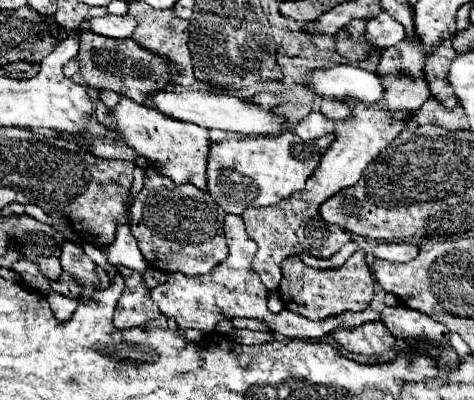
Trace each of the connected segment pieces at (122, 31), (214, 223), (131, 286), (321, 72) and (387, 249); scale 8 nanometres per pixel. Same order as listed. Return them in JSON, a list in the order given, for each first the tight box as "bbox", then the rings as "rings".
[{"bbox":[88,15,136,39],"rings":[[[104,15],[104,17],[94,17],[88,23],[90,23],[90,31],[94,31],[96,35],[112,37],[112,39],[126,39],[136,27],[128,15],[122,15],[122,17]]]},{"bbox":[132,167,228,275],"rings":[[[154,167],[146,169],[146,181],[132,209],[132,233],[150,267],[160,271],[180,271],[184,275],[204,275],[228,257],[224,239],[224,209],[194,185],[174,185],[168,177],[158,177]]]},{"bbox":[114,269,162,331],"rings":[[[120,269],[120,275],[124,277],[124,291],[120,295],[120,301],[114,313],[116,329],[124,331],[130,327],[140,327],[146,321],[158,319],[162,313],[154,305],[150,297],[150,289],[144,285],[142,275],[130,269]]]},{"bbox":[304,63,384,103],"rings":[[[350,63],[312,69],[304,75],[304,89],[320,99],[340,103],[376,103],[384,97],[384,81],[376,71],[360,69]]]},{"bbox":[374,243,418,261],"rings":[[[382,243],[374,249],[376,259],[388,261],[412,261],[418,257],[418,245],[414,243]]]}]

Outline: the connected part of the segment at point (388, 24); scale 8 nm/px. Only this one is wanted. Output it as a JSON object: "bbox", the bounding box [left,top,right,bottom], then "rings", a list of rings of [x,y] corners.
{"bbox":[366,13,404,49],"rings":[[[380,13],[378,17],[366,21],[366,41],[378,49],[394,47],[404,39],[402,25],[392,19],[388,13]]]}

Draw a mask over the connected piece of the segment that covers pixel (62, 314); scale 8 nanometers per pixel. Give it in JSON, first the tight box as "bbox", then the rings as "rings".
{"bbox":[48,293,78,321],"rings":[[[50,293],[48,303],[50,303],[50,309],[54,311],[54,317],[58,321],[68,321],[78,305],[78,299],[70,299],[70,297],[64,297],[60,293]]]}

